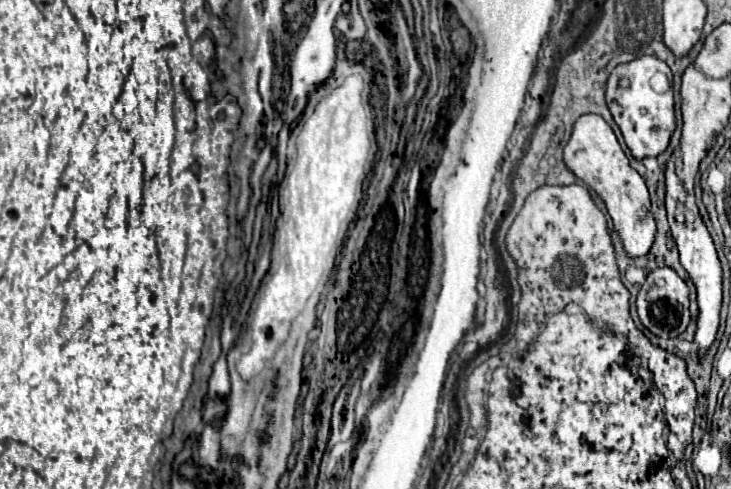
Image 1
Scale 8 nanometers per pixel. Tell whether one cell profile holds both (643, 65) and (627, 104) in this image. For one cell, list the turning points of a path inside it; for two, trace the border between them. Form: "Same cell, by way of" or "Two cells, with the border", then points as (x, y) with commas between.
Same cell, by way of (629, 100)

